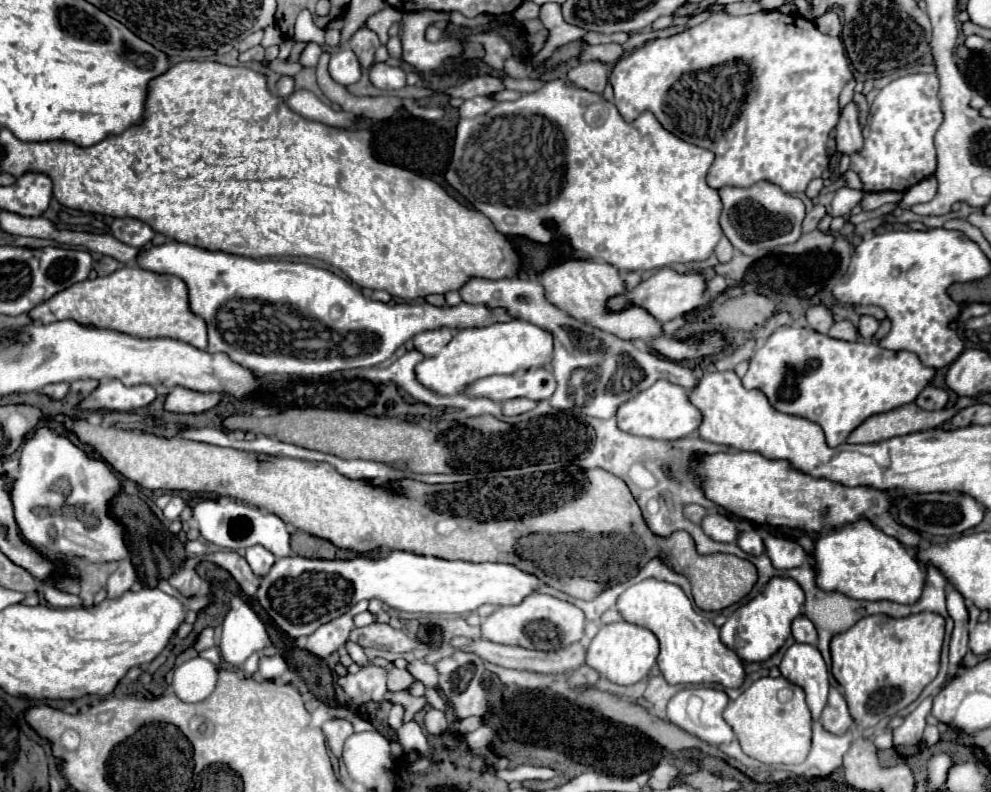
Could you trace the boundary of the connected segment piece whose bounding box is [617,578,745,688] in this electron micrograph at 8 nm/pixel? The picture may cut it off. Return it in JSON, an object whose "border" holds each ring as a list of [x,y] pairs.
{"border":[[[655,578],[643,580],[621,594],[617,610],[627,622],[649,628],[661,646],[657,664],[669,684],[721,684],[739,688],[745,682],[745,666],[735,650],[727,648],[719,638],[719,628],[691,608],[685,592],[671,582]]]}

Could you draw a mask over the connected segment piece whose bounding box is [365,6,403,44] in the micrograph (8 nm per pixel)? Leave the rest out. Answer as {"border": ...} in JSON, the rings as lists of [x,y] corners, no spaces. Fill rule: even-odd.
{"border":[[[387,6],[385,10],[381,10],[381,12],[373,14],[373,16],[369,16],[367,22],[365,22],[365,26],[367,26],[369,30],[373,30],[373,32],[379,36],[381,44],[385,44],[387,38],[389,38],[389,36],[387,36],[387,30],[391,28],[391,24],[401,22],[401,18],[403,18],[403,14],[401,14],[399,10]]]}

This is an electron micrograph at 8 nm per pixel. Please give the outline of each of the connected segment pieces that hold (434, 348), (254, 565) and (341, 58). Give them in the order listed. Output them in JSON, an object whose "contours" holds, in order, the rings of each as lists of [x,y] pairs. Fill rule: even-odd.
{"contours":[[[[449,328],[425,330],[425,332],[419,332],[419,334],[413,338],[415,348],[417,348],[423,356],[435,356],[435,352],[439,352],[439,348],[443,348],[443,344],[447,344],[447,340],[451,340],[451,330],[449,330]]],[[[251,546],[245,552],[245,560],[249,562],[249,566],[257,578],[265,578],[277,558],[263,546]]],[[[343,48],[331,56],[329,74],[335,82],[339,82],[343,86],[355,84],[361,78],[361,66],[351,48]]]]}

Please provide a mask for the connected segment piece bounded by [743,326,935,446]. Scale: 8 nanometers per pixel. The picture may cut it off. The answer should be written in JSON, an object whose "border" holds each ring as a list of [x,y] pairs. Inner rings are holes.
{"border":[[[779,328],[773,332],[765,346],[759,348],[749,360],[749,370],[743,376],[745,388],[761,390],[773,408],[785,414],[803,416],[817,422],[827,438],[827,444],[845,444],[847,436],[869,416],[889,412],[915,400],[915,396],[931,382],[935,370],[923,366],[917,354],[907,350],[887,350],[873,342],[845,342],[809,328]]]}

